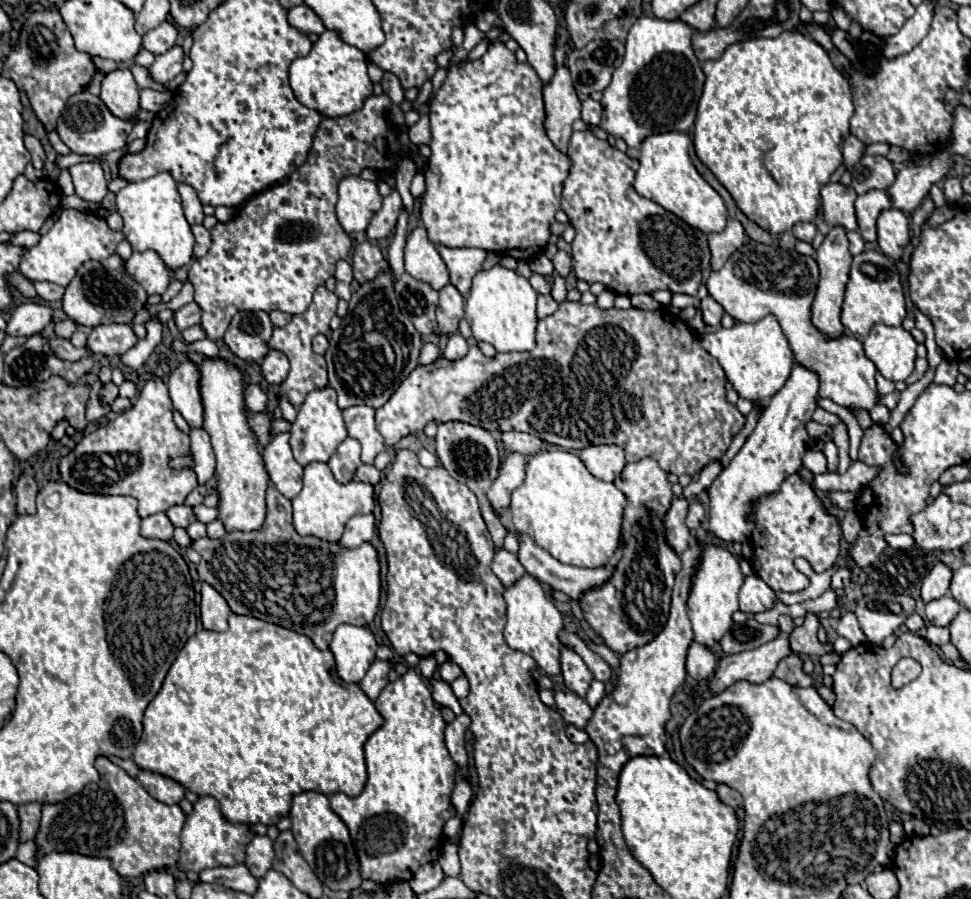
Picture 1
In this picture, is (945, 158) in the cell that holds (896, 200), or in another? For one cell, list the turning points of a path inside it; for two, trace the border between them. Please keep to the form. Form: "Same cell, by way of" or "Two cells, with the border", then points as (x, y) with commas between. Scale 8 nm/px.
Same cell, by way of (909, 195), (921, 182), (932, 176)

